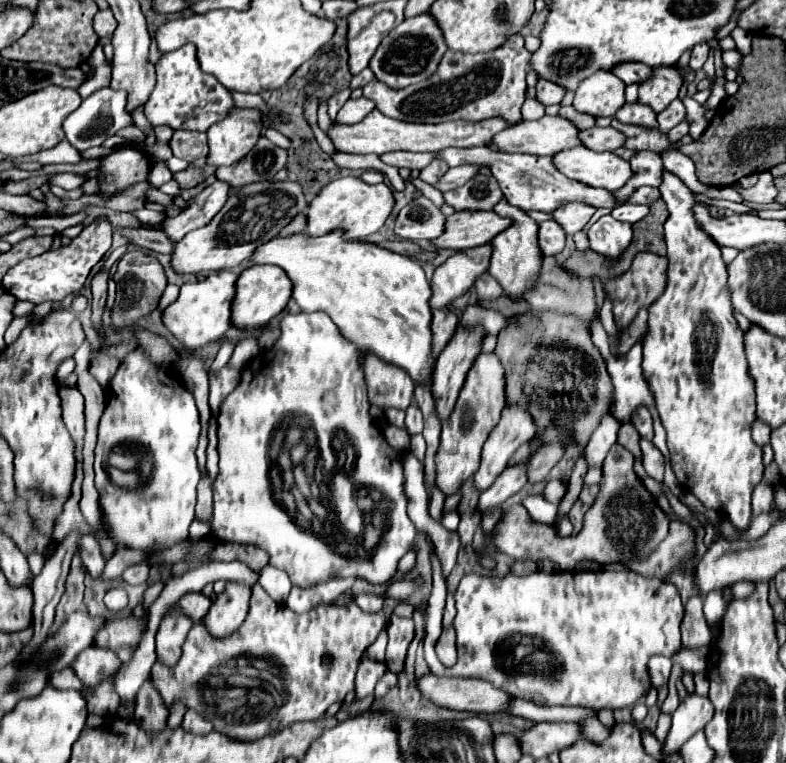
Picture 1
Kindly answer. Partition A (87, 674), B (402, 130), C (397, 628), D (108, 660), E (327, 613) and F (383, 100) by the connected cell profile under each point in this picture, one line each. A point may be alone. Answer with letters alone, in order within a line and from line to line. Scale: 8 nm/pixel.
A D
B
C
E
F

